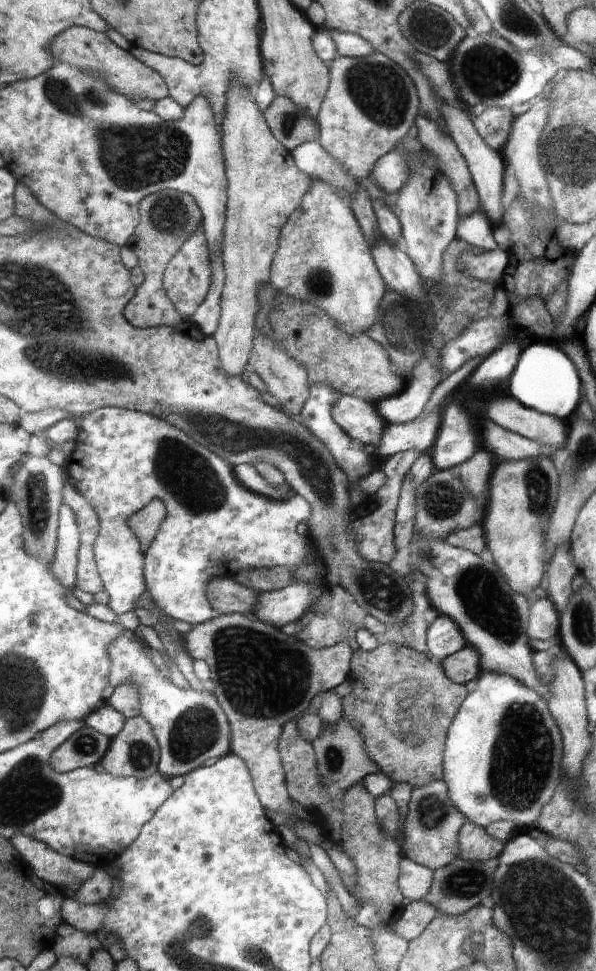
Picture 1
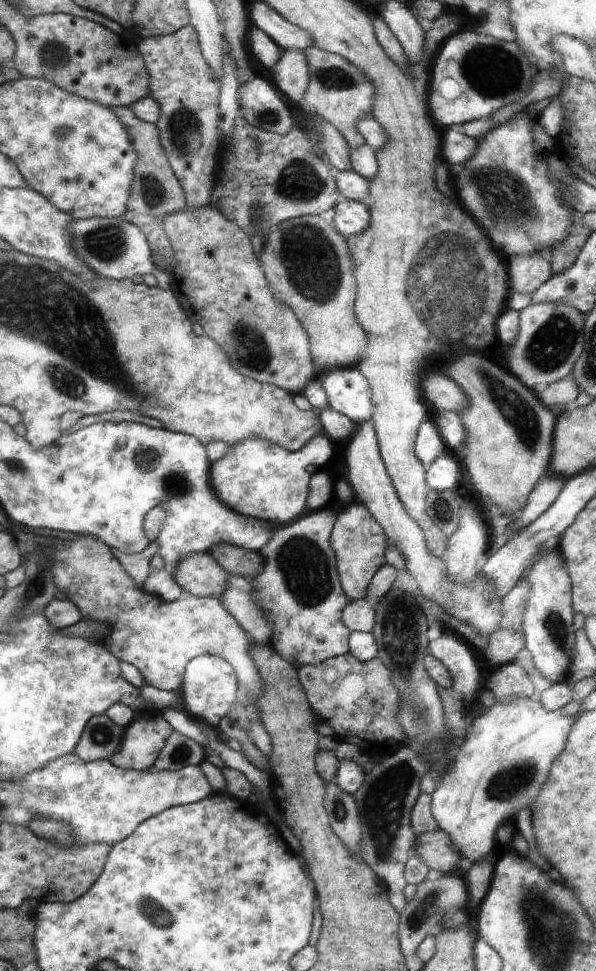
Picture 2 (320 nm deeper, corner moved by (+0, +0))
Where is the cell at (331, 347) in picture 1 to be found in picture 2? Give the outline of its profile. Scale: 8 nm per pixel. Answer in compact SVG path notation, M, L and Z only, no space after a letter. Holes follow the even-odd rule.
M302 215L279 222L267 232L258 258L272 294L294 311L307 332L310 330L314 362L320 360L318 366L328 371L354 366L366 348L366 334L352 310L356 282L348 244L334 228L320 215Z

